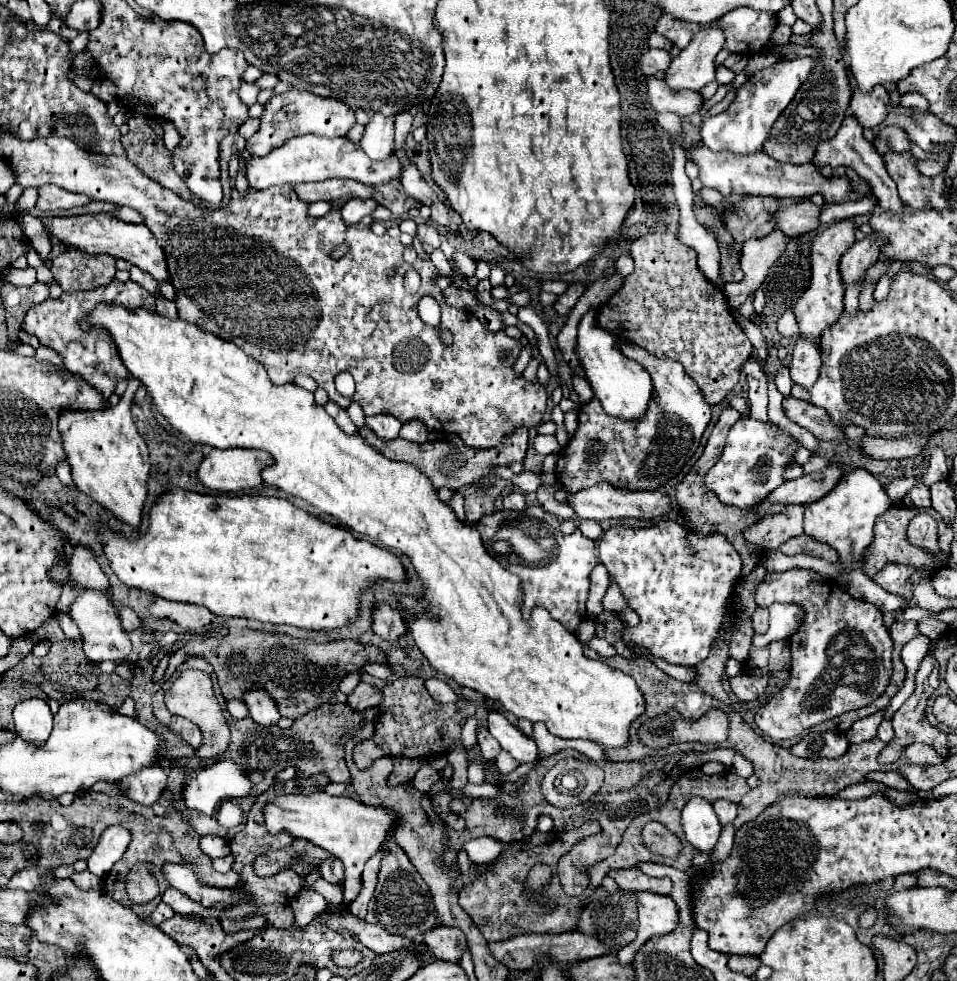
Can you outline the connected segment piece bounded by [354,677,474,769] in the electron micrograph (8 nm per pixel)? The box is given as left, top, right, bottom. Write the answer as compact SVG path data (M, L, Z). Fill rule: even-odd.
M402 677L382 687L382 717L376 721L376 733L370 741L362 741L354 749L354 761L360 769L366 769L370 761L378 757L406 755L406 757L430 757L444 753L454 741L460 741L460 721L474 715L474 705L468 701L456 701L452 705L436 703L420 677Z

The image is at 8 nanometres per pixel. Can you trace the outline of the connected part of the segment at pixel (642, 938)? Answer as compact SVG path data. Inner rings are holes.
M638 893L638 937L616 955L620 961L630 963L638 947L642 947L654 935L666 935L678 927L678 905L670 895L658 897L656 893Z

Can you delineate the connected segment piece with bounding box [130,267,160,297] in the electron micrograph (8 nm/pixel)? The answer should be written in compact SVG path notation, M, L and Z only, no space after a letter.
M132 267L130 269L130 279L132 281L136 281L138 285L142 285L146 291L150 291L152 295L158 295L160 297L160 289L158 289L158 283L152 279L152 275L150 273L146 273L146 271L142 271L142 269L138 269L138 267Z

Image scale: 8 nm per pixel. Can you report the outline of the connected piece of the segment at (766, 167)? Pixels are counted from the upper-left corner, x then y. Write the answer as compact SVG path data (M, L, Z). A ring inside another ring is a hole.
M698 145L694 149L688 149L688 159L698 163L700 167L700 181L704 187L716 189L724 195L726 203L736 203L742 193L750 195L768 195L768 197L780 197L780 199L802 199L812 197L814 193L820 193L826 203L846 203L856 201L862 195L850 193L850 183L846 181L846 175L834 175L824 177L820 171L814 171L814 167L808 165L792 165L792 163L780 163L768 157L766 153L752 153L746 157L734 157L734 153L712 153L706 149L706 145Z

